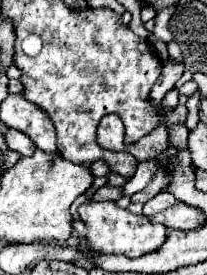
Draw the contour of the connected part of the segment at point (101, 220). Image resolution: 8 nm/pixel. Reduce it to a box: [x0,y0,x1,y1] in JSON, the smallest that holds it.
[78,201,166,257]

